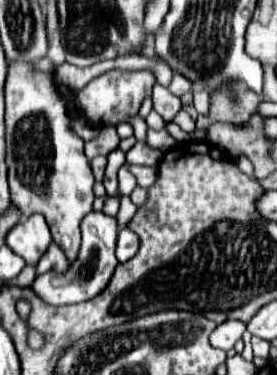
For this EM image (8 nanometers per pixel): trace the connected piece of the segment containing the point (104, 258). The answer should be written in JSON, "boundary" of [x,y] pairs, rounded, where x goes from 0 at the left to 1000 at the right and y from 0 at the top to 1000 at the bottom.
{"boundary":[[[332,563],[296,589],[296,653],[282,669],[274,696],[260,696],[238,717],[238,728],[159,728],[130,739],[116,755],[116,771],[181,813],[253,813],[253,808],[296,808],[310,797],[347,792],[397,749],[426,691],[412,680],[419,669],[419,632],[426,632],[426,595],[412,579],[390,579],[361,563]]]}

